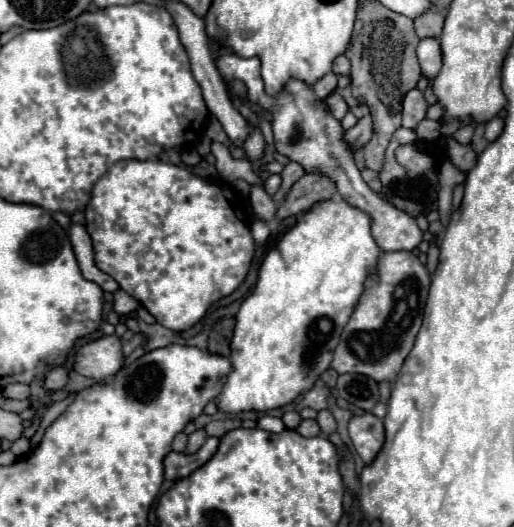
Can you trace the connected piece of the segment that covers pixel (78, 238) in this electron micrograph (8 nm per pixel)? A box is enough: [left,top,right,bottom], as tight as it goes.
[68,224,118,292]

